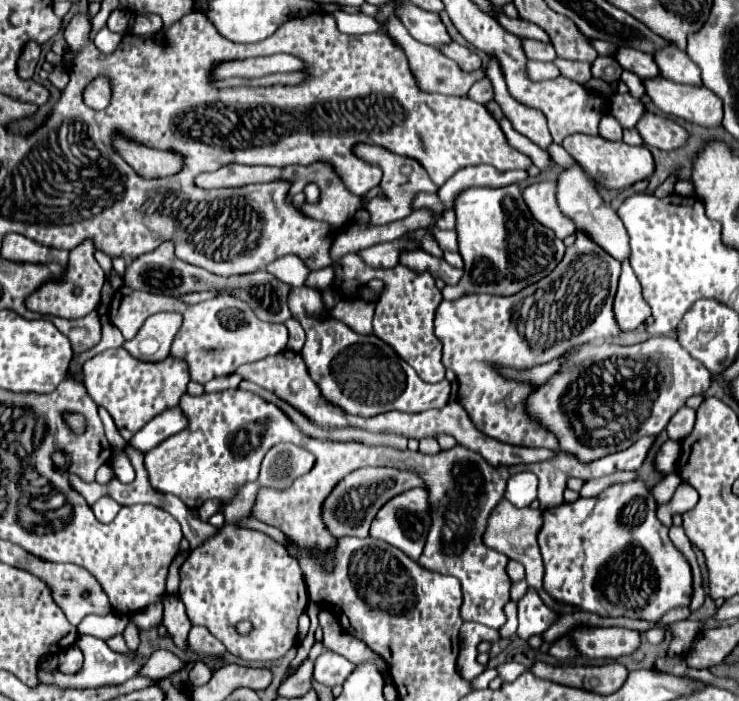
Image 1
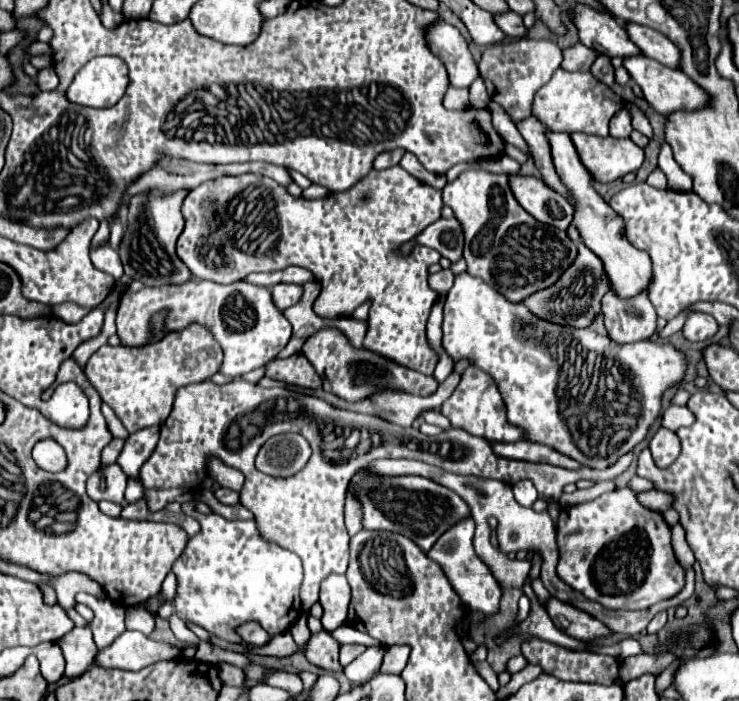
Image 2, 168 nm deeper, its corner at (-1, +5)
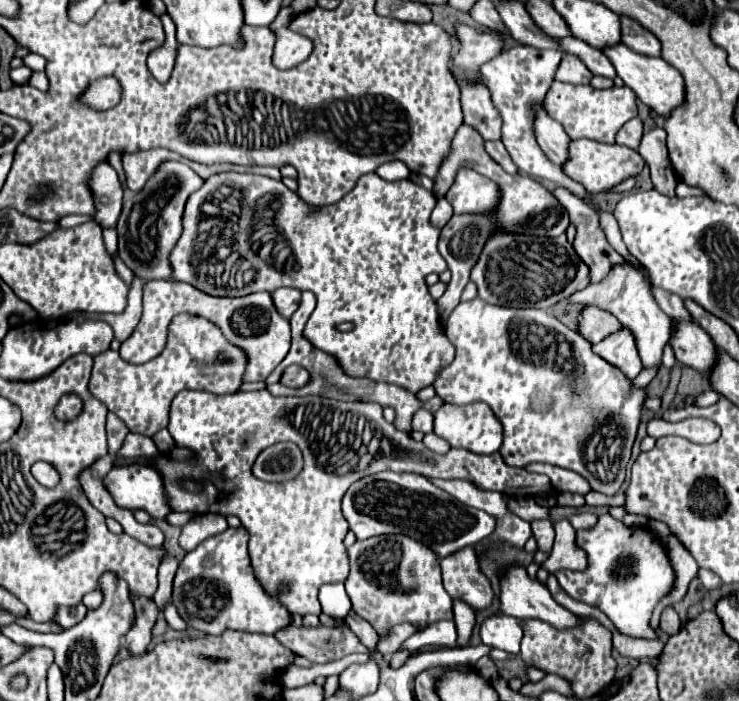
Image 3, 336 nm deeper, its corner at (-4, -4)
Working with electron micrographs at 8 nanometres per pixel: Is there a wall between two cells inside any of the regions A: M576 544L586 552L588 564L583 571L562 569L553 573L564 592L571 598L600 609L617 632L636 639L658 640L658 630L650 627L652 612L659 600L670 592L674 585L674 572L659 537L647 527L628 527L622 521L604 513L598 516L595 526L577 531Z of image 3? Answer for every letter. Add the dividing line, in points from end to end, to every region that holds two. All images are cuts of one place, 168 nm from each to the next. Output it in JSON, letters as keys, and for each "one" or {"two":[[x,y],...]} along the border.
{"A":"one"}

